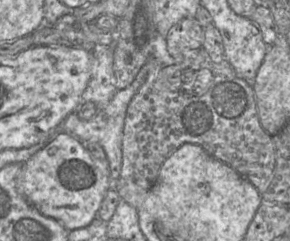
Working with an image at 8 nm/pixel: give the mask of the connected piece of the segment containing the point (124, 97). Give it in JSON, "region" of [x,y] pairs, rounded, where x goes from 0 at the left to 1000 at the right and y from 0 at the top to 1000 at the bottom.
{"region":[[[517,237],[483,286],[459,340],[434,365],[407,373],[376,432],[362,448],[341,452],[314,494],[276,494],[262,465],[248,465],[200,527],[203,544],[228,548],[279,589],[331,589],[359,618],[376,685],[376,784],[400,788],[403,751],[414,726],[421,685],[424,527],[445,423],[500,340],[510,299],[534,282],[541,266],[541,245]]]}

